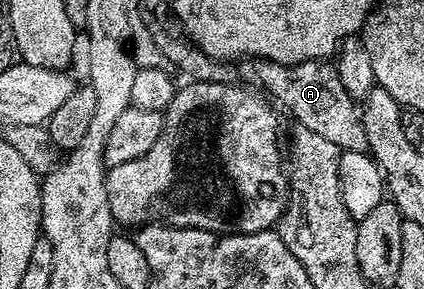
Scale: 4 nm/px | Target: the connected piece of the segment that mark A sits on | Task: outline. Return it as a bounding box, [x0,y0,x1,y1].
[255,60,367,152]

